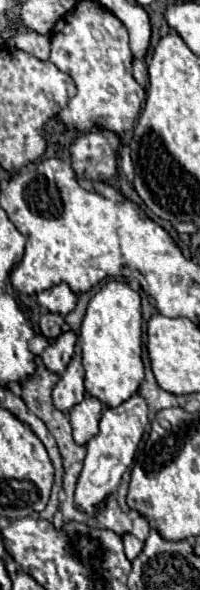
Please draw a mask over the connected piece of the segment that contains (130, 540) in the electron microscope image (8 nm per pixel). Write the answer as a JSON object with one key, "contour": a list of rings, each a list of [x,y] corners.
{"contour":[[[124,535],[122,541],[124,541],[126,557],[128,557],[130,561],[134,561],[134,557],[138,557],[138,553],[142,553],[142,543],[140,543],[134,535]]]}

